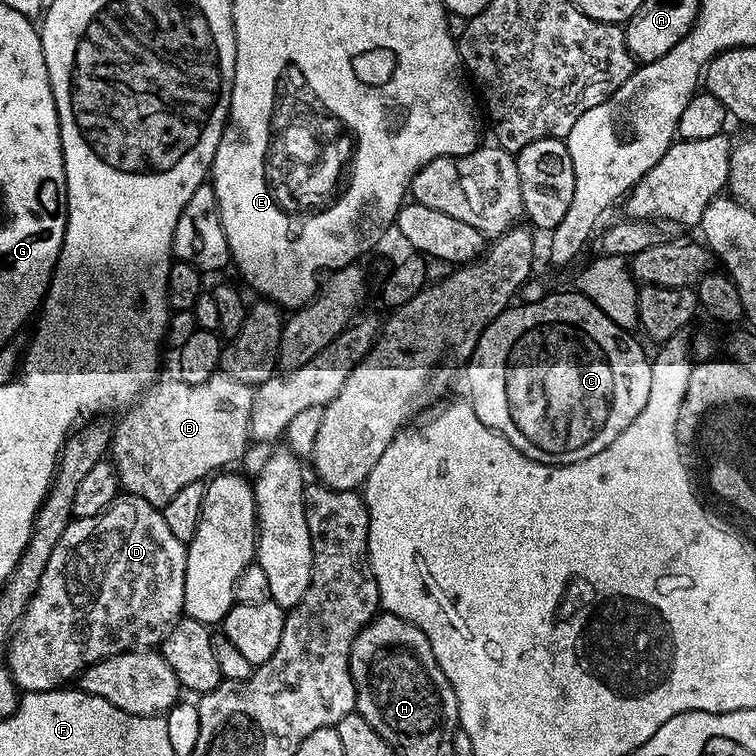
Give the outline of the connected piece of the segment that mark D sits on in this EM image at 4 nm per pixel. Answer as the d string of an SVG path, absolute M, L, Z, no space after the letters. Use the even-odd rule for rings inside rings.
M121 495L108 509L94 518L73 519L70 526L66 526L66 534L58 538L58 546L54 546L54 554L50 554L50 562L46 562L46 571L42 574L42 582L38 582L38 590L24 612L23 618L16 625L11 641L8 645L8 668L12 672L17 689L24 692L54 692L65 687L67 680L75 681L77 677L94 663L112 655L123 652L143 652L157 647L167 636L172 625L181 619L184 611L184 595L186 594L186 554L188 549L185 541L180 540L166 527L163 511L146 502L141 496Z

